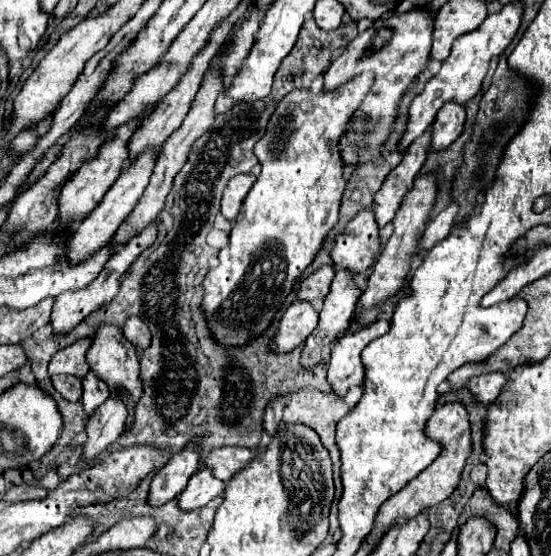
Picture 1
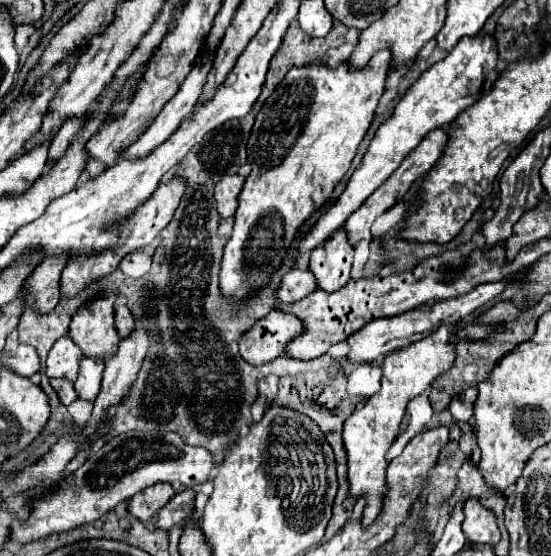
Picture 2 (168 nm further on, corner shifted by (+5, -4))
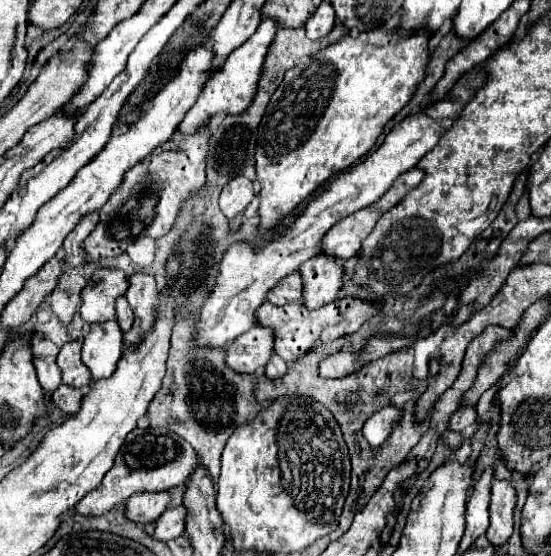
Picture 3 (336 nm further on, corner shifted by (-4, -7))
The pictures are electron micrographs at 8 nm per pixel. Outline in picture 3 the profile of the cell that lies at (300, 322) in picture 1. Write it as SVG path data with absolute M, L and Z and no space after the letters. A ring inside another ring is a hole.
M253 327L227 347L227 365L239 373L261 373L273 355L273 331Z

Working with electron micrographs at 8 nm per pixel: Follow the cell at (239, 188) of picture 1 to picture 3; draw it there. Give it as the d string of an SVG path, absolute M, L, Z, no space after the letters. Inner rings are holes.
M235 177L223 187L219 207L227 219L235 219L251 203L253 197L253 183L247 177Z

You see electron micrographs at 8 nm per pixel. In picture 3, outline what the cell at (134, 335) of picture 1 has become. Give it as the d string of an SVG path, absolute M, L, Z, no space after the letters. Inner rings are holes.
M125 297L117 299L115 311L117 311L117 321L119 321L121 331L129 331L129 329L133 327L133 319L135 319L135 317L133 317L133 311L131 311L131 307L129 307L129 303L127 303Z

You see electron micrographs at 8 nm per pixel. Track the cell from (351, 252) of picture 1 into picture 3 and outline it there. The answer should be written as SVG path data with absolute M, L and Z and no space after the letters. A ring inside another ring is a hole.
M315 255L301 265L299 273L303 275L303 299L309 309L319 309L321 305L331 303L343 287L345 269L333 255Z

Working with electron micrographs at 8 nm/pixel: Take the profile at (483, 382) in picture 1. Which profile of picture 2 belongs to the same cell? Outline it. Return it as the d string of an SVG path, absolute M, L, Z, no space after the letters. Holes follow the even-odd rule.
M468 388L466 392L460 392L460 396L454 396L452 402L450 402L450 406L448 406L452 418L468 422L472 418L472 408L474 408L476 396L478 396L476 388Z

